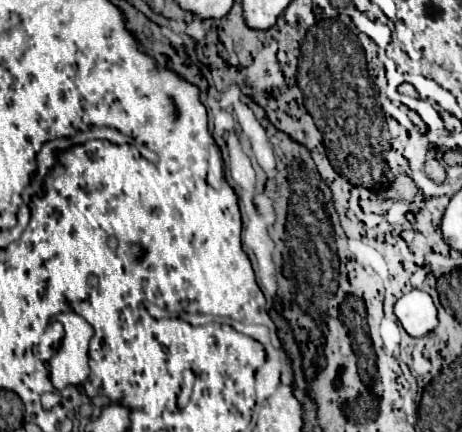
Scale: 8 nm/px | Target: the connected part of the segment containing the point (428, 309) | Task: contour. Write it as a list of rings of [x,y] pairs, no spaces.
[[[412,289],[410,293],[402,295],[394,305],[394,315],[410,337],[422,337],[430,333],[438,325],[436,313],[438,311],[432,303],[432,297],[420,289]]]

